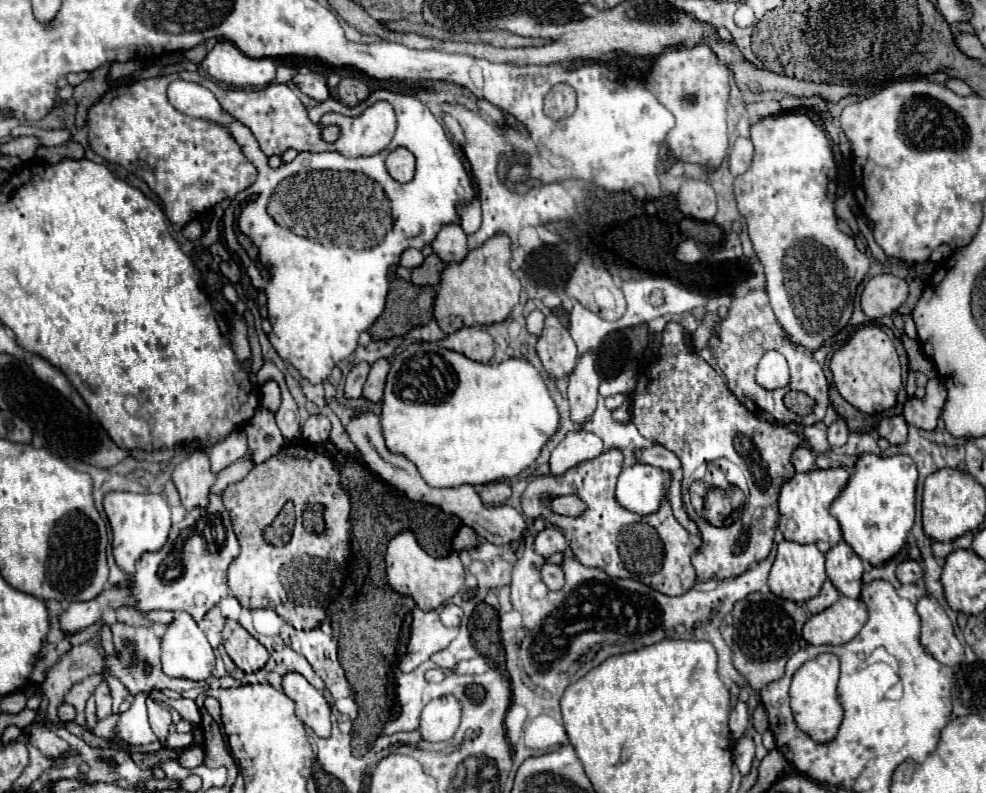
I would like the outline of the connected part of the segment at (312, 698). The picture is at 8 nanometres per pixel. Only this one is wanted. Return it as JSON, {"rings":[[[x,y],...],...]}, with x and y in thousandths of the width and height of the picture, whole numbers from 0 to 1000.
{"rings":[[[304,849],[286,851],[288,874],[300,887],[300,904],[323,929],[335,929],[335,889]]]}

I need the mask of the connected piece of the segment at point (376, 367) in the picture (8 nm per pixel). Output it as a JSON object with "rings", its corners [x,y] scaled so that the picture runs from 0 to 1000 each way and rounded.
{"rings":[[[385,453],[375,463],[373,478],[371,478],[371,488],[367,493],[367,501],[371,501],[377,508],[383,508],[387,503],[389,496],[389,483],[391,483],[391,473],[394,473],[396,458],[394,453]]]}

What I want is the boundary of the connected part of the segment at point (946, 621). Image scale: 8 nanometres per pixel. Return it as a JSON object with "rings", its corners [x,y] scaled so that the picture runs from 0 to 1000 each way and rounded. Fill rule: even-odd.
{"rings":[[[935,753],[931,760],[931,773],[935,778],[935,813],[945,828],[957,839],[970,839],[978,831],[978,816],[968,801],[966,783],[957,765],[947,753]]]}

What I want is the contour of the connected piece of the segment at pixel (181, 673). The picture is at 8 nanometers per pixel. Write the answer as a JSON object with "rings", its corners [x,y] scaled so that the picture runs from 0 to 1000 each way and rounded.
{"rings":[[[187,770],[178,773],[178,781],[170,788],[164,803],[164,844],[170,854],[185,854],[193,859],[209,859],[217,846],[217,818],[213,816],[209,798]]]}

